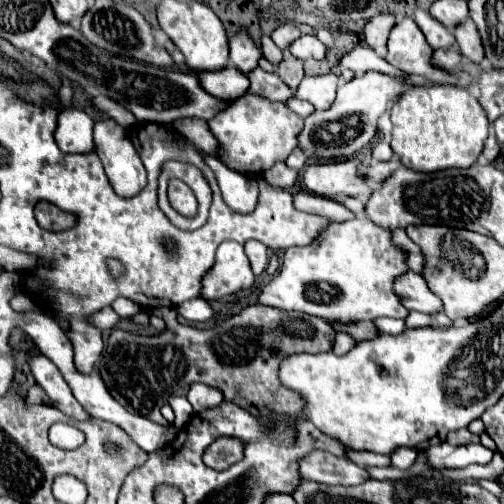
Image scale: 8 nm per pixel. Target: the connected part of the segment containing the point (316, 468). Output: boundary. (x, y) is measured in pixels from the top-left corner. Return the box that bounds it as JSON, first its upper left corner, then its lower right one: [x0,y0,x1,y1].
[299,448,369,486]

